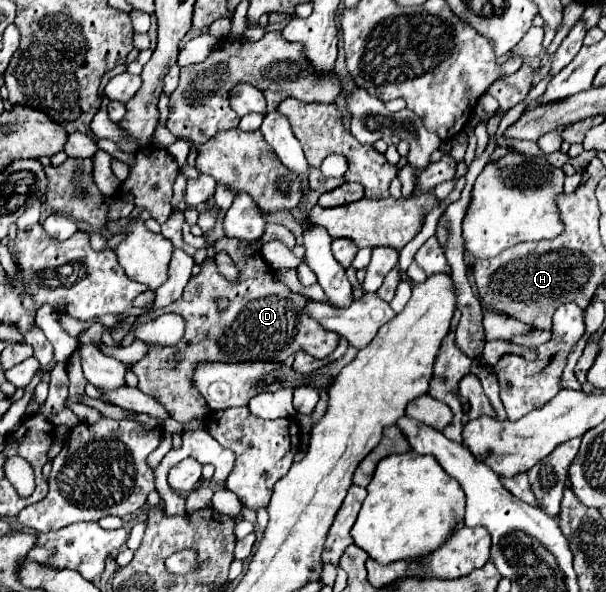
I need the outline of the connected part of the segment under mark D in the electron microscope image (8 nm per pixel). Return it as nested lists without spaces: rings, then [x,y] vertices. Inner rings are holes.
[[[266,225],[262,237],[256,241],[242,241],[234,237],[224,237],[216,241],[216,245],[228,245],[228,253],[242,273],[240,283],[230,285],[216,271],[214,259],[208,259],[202,265],[200,275],[188,281],[188,285],[184,287],[184,295],[178,301],[170,303],[164,309],[152,309],[144,315],[144,321],[152,321],[164,313],[176,313],[186,321],[184,335],[176,345],[148,345],[148,353],[134,367],[138,375],[138,389],[154,397],[160,405],[164,405],[170,417],[182,425],[208,415],[206,403],[200,399],[200,395],[196,395],[196,391],[192,391],[192,371],[200,361],[284,363],[290,355],[298,353],[300,349],[316,359],[324,359],[338,345],[338,335],[326,331],[316,319],[312,319],[306,313],[306,297],[290,291],[290,287],[278,279],[278,273],[272,267],[268,267],[268,263],[262,259],[260,249],[264,243],[272,239],[284,239],[284,245],[290,247],[296,245],[296,237],[282,225]],[[218,297],[226,297],[230,301],[226,313],[220,313],[216,309]]]

